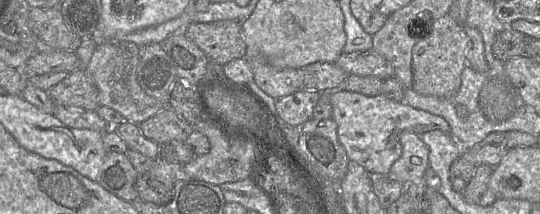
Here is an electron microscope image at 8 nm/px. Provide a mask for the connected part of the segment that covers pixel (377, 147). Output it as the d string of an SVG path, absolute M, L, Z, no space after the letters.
M343 89L331 94L332 119L337 124L337 134L349 160L363 166L371 175L388 175L391 166L402 155L400 134L412 131L422 135L432 130L451 134L448 122L441 116L413 108L405 102L393 101L383 94L365 96Z

